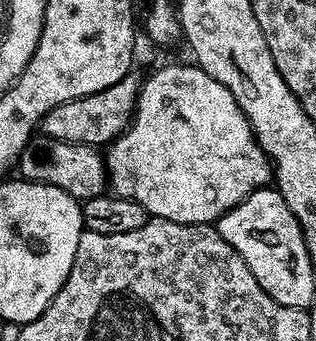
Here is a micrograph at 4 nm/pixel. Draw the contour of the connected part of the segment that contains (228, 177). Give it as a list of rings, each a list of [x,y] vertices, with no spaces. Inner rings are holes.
[[[198,64],[191,65],[163,65],[156,73],[151,73],[148,77],[142,78],[139,87],[139,97],[135,101],[135,111],[131,115],[131,123],[111,142],[105,149],[105,160],[107,162],[107,180],[114,196],[133,199],[145,207],[145,211],[151,217],[169,219],[173,223],[185,223],[186,225],[210,225],[218,222],[237,203],[241,203],[253,191],[264,188],[272,180],[273,166],[267,153],[255,141],[255,133],[251,130],[251,124],[247,121],[247,116],[237,107],[237,99],[233,99],[231,92],[224,85],[217,83],[199,68]]]

